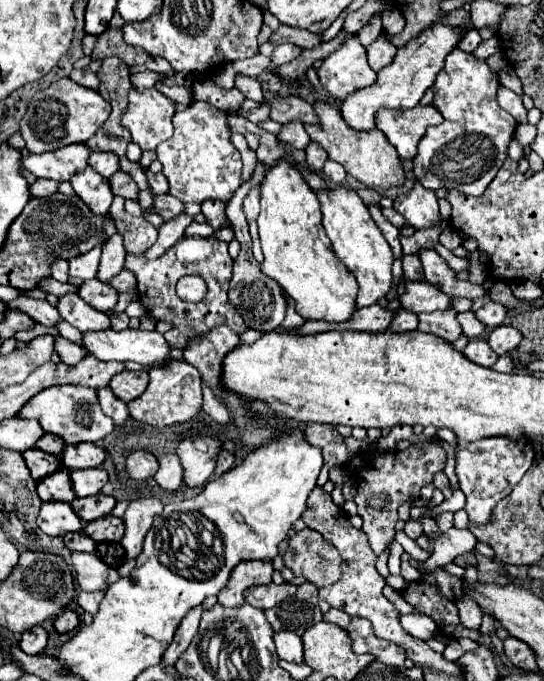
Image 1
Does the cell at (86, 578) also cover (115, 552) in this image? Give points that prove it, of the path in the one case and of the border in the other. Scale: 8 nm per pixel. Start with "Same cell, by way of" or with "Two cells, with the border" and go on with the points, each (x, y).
Two cells, with the border (95, 552), (95, 554), (104, 563), (106, 563), (106, 565), (108, 565), (109, 568)

